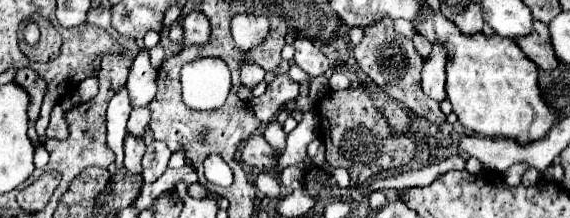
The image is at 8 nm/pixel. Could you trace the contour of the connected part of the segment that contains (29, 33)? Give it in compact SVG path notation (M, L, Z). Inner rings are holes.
M33 19L27 21L27 25L23 29L23 37L25 37L25 43L29 43L29 45L37 45L39 43L40 31L37 21L33 21Z

